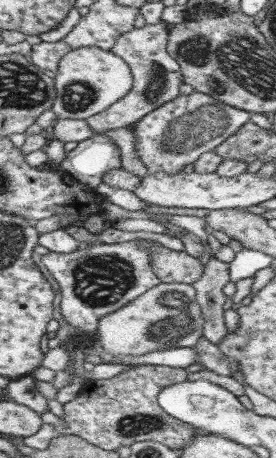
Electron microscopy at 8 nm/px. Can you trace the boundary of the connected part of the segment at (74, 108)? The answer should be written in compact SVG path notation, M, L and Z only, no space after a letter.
M95 46L76 48L60 58L53 74L56 98L52 105L58 119L86 120L107 110L132 88L132 71L121 56Z

